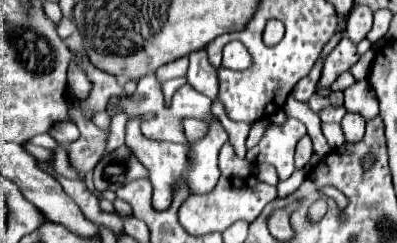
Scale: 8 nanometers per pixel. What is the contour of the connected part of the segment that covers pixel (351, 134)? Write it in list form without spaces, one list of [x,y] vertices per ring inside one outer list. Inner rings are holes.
[[[345,114],[341,120],[345,142],[359,142],[365,134],[365,120],[359,114]]]

